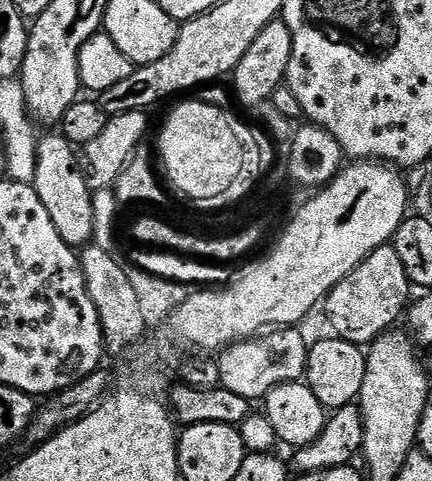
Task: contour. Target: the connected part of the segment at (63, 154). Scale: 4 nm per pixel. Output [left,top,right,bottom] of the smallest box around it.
[34,132,96,247]

